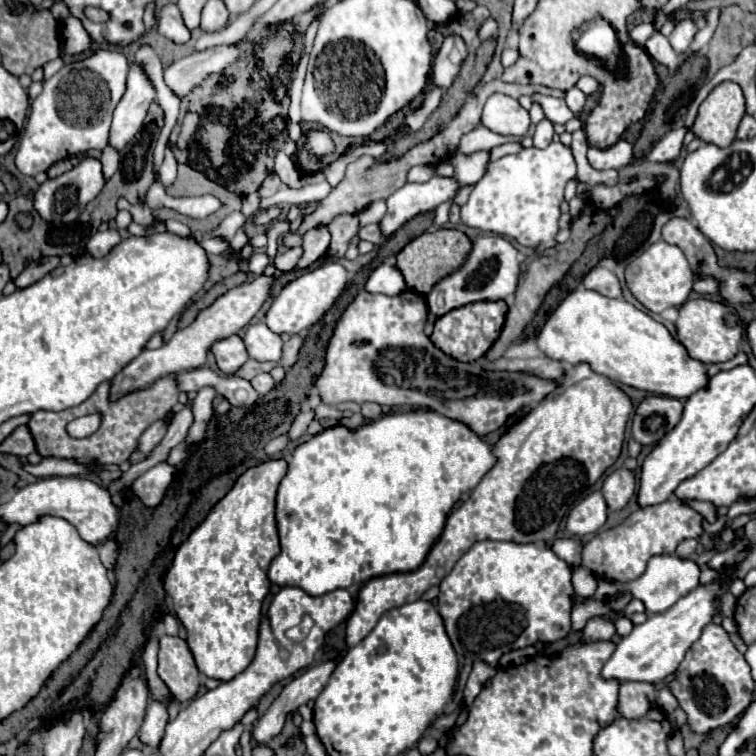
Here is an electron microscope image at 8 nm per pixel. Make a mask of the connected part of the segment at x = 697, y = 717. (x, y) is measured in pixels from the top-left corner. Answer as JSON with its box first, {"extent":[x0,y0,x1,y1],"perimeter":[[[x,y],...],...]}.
{"extent":[669,624,755,734],"perimeter":[[[707,624],[701,638],[687,650],[685,660],[675,672],[675,680],[669,684],[671,694],[679,700],[679,706],[687,712],[689,726],[697,734],[707,734],[713,728],[729,724],[739,716],[753,700],[755,682],[751,668],[743,654],[733,646],[729,634],[721,624]]]}

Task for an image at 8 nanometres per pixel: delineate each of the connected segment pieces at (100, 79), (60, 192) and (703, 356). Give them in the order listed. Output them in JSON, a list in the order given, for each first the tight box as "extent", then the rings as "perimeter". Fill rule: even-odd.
[{"extent":[15,48,129,176],"perimeter":[[[103,48],[95,54],[91,54],[87,60],[63,66],[53,78],[45,80],[43,92],[31,104],[29,120],[27,120],[27,126],[25,126],[23,138],[17,148],[17,156],[15,156],[17,168],[27,176],[35,176],[39,172],[45,172],[49,166],[53,166],[59,160],[65,160],[65,158],[71,158],[77,154],[87,154],[93,148],[103,150],[107,146],[111,114],[113,114],[115,106],[119,104],[119,98],[123,96],[123,90],[125,90],[127,72],[129,72],[127,58],[117,50]]]},{"extent":[33,156,105,224],"perimeter":[[[87,156],[71,172],[65,172],[61,176],[57,176],[55,180],[43,182],[39,186],[39,190],[33,194],[33,208],[49,224],[59,224],[59,222],[71,224],[79,218],[85,204],[101,192],[103,184],[105,184],[105,180],[103,180],[103,174],[101,174],[101,162]]]},{"extent":[675,298,743,364],"perimeter":[[[697,298],[697,300],[687,300],[679,308],[679,318],[675,322],[677,326],[677,338],[679,342],[687,348],[689,356],[705,362],[705,364],[717,364],[717,362],[727,362],[739,352],[739,344],[743,338],[743,326],[733,326],[729,328],[723,320],[727,312],[733,312],[731,306],[707,298]]]}]

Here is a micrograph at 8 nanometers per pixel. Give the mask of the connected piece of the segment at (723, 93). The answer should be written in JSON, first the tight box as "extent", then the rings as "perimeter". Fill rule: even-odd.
{"extent":[693,82,745,148],"perimeter":[[[721,82],[699,106],[693,132],[703,142],[719,148],[731,146],[737,138],[737,126],[745,114],[745,98],[735,82]]]}

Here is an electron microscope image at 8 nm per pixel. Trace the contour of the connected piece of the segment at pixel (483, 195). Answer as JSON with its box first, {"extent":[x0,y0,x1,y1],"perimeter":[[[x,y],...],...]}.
{"extent":[463,142,577,252],"perimeter":[[[551,142],[547,148],[525,148],[517,154],[507,154],[489,162],[483,178],[473,188],[467,204],[463,206],[463,224],[503,234],[529,246],[535,252],[553,248],[559,232],[559,216],[563,192],[569,180],[577,180],[577,164],[569,146]]]}

